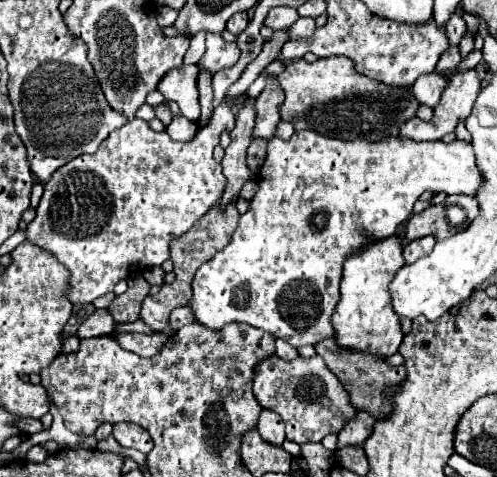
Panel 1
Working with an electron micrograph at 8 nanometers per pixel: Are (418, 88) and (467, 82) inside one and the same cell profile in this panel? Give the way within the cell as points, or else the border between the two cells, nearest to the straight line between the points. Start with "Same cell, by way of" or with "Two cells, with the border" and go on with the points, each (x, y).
Two cells, with the border (433, 108), (437, 107), (437, 105), (439, 104), (442, 92), (445, 90), (445, 87), (447, 87), (447, 85), (449, 84), (451, 75)

